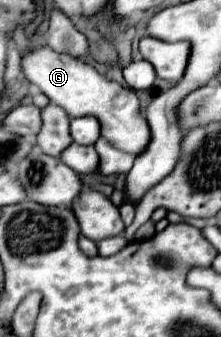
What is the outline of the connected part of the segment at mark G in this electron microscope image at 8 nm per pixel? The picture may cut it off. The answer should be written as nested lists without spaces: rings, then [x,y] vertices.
[[[41,46],[21,56],[21,68],[31,84],[35,84],[51,102],[67,110],[69,118],[79,118],[83,114],[97,116],[101,122],[101,136],[107,138],[115,148],[133,154],[139,154],[147,148],[151,134],[149,124],[141,114],[137,94],[117,82],[107,80],[83,58],[59,54],[49,46]]]

